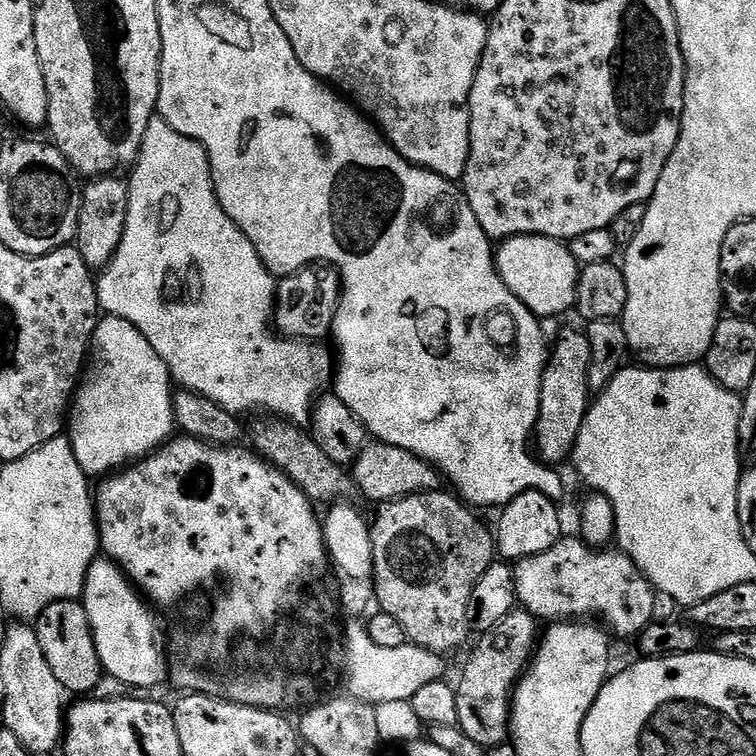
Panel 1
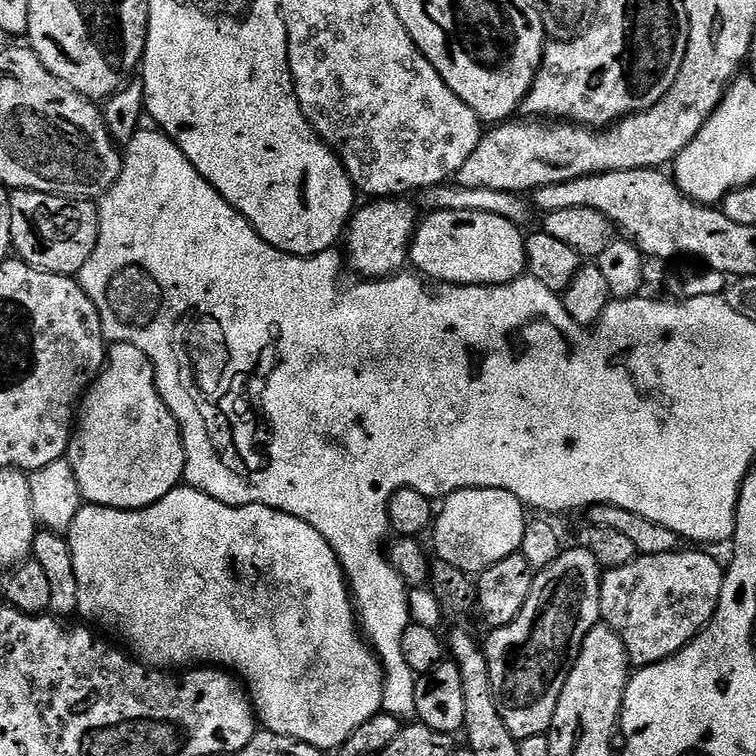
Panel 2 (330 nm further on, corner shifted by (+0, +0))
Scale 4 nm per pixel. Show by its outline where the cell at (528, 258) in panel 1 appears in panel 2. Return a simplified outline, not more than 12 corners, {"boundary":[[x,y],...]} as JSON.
{"boundary":[[478,210],[429,212],[410,264],[448,286],[509,284],[525,233]]}

